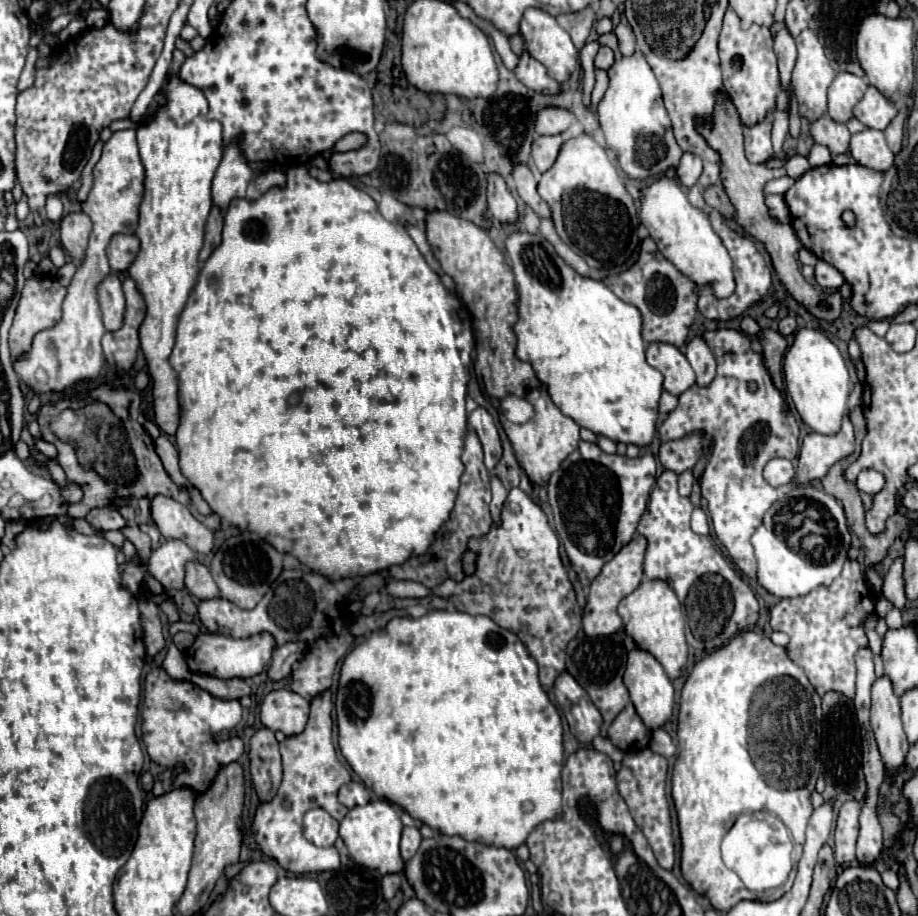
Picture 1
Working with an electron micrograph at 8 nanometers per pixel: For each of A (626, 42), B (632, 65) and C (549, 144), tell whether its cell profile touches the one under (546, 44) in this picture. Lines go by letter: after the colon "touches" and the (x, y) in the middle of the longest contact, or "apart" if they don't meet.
A: apart
B: apart
C: apart

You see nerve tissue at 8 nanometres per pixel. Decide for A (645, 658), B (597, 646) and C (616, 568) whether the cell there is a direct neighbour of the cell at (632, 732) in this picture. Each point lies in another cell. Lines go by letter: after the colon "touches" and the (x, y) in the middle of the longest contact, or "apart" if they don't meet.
A: touches (640, 716)
B: touches (614, 717)
C: apart

